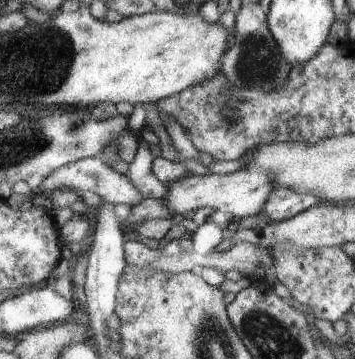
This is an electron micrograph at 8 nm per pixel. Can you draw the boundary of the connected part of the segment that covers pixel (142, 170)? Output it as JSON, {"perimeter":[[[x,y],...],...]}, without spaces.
{"perimeter":[[[147,141],[138,142],[137,152],[129,162],[125,175],[146,199],[165,200],[170,195],[170,187],[162,183],[152,171],[156,158],[157,148]]]}

